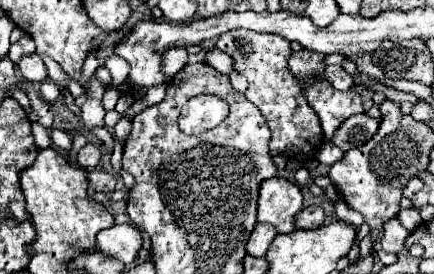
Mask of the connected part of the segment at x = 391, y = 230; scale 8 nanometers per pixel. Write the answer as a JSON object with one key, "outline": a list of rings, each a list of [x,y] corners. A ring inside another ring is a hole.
{"outline":[[[394,218],[384,224],[384,238],[380,240],[380,246],[384,252],[400,254],[406,248],[406,238],[408,238],[408,230],[400,224],[398,218]]]}

